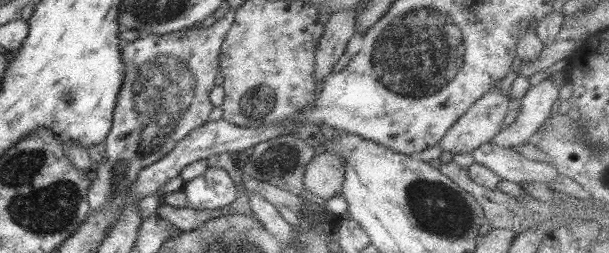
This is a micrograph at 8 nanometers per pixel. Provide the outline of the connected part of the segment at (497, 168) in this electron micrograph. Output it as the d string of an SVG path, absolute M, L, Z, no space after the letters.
M491 143L477 147L470 152L475 163L481 164L498 175L500 179L507 179L513 183L525 181L537 181L551 187L557 179L555 168L546 161L529 161L521 157L517 151L509 148L501 148Z

